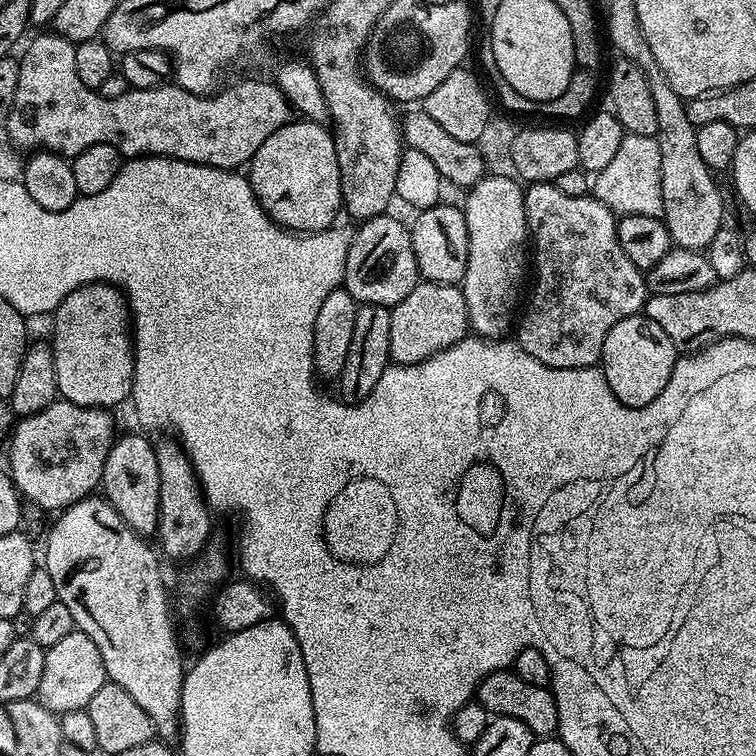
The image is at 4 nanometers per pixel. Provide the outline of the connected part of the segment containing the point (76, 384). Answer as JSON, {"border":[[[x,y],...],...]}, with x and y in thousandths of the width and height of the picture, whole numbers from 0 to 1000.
{"border":[[[136,373],[131,376],[115,376],[103,384],[93,388],[83,397],[71,414],[74,425],[69,429],[69,450],[66,448],[66,459],[69,462],[69,472],[71,474],[71,489],[74,491],[74,516],[83,528],[90,529],[94,534],[102,534],[110,540],[136,540],[139,542],[152,541],[152,534],[159,534],[171,528],[175,522],[175,496],[177,495],[177,474],[175,472],[175,442],[172,438],[172,414],[169,410],[169,399],[163,386],[156,381],[149,381],[147,376]]]}

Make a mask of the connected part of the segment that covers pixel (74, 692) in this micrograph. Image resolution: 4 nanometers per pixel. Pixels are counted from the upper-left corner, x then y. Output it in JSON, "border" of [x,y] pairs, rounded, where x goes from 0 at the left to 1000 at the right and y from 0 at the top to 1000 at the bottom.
{"border":[[[104,833],[87,839],[82,849],[62,857],[58,869],[61,881],[56,881],[50,926],[65,942],[83,944],[115,938],[119,923],[124,923],[124,918],[130,918],[143,899],[143,888],[130,854],[124,854],[122,845]]]}

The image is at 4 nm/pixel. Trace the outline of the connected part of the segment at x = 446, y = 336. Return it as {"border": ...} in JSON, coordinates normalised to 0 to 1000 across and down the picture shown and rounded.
{"border":[[[557,373],[522,402],[516,421],[516,472],[526,481],[552,481],[620,443],[619,411],[612,380]]]}

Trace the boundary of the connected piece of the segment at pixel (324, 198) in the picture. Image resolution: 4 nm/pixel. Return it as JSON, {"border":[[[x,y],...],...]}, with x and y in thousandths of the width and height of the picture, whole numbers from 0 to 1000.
{"border":[[[392,156],[362,172],[341,193],[325,231],[333,242],[333,255],[361,296],[397,310],[440,300],[439,290],[452,275],[444,192],[440,176],[427,163]]]}

